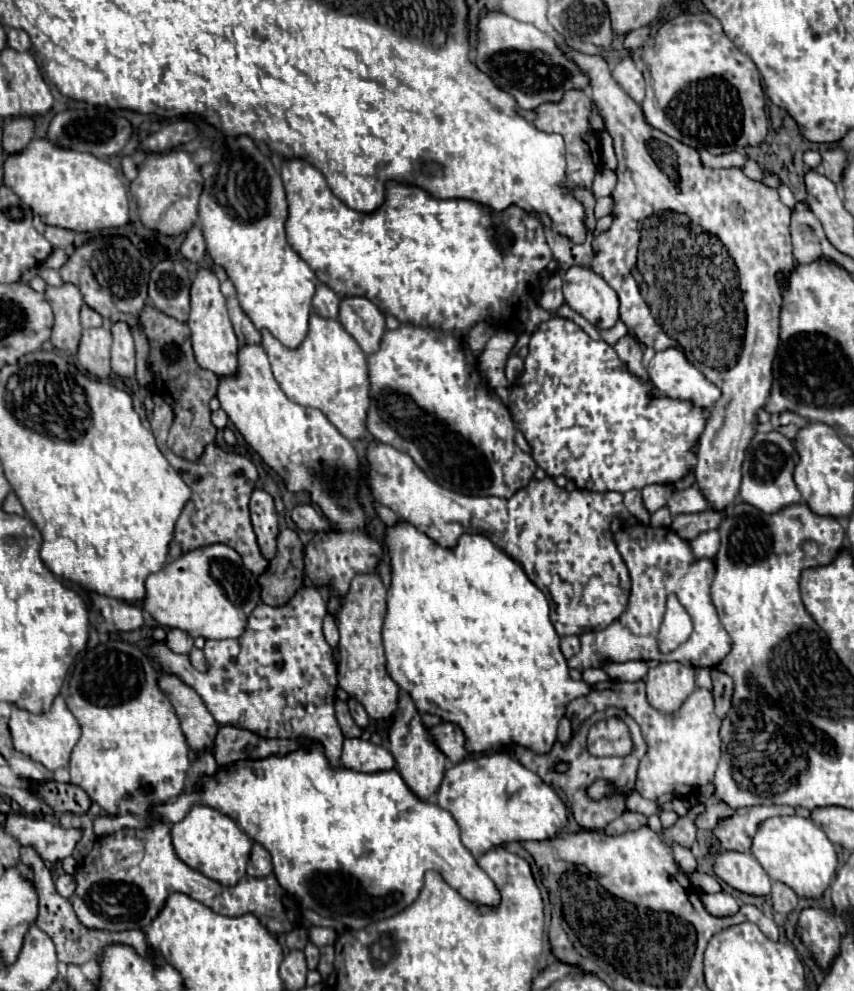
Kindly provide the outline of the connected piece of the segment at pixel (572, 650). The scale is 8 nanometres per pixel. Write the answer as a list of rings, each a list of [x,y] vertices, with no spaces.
[[[564,636],[560,640],[560,646],[562,646],[562,654],[566,658],[572,658],[580,650],[580,638],[578,636]]]

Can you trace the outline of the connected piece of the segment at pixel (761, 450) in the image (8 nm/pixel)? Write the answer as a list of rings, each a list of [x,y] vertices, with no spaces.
[[[756,432],[750,440],[750,446],[746,450],[746,458],[742,464],[742,486],[740,486],[740,498],[762,512],[778,512],[780,508],[786,508],[788,504],[798,504],[802,500],[792,474],[794,466],[798,462],[798,452],[792,446],[792,442],[782,436],[780,432]]]

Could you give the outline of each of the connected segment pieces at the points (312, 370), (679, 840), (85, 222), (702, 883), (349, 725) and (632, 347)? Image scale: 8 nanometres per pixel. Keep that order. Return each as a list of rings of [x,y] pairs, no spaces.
[[[310,314],[308,336],[298,348],[286,348],[268,330],[260,330],[262,348],[266,350],[272,372],[284,394],[302,406],[312,406],[324,412],[324,416],[338,428],[348,440],[360,440],[366,436],[364,420],[368,414],[368,362],[358,342],[344,330],[336,318],[322,318]]]
[[[690,810],[686,816],[682,816],[674,826],[664,828],[662,834],[664,838],[668,838],[674,844],[680,844],[684,848],[690,848],[696,840],[696,826],[694,826],[694,818],[696,814]]]
[[[34,138],[22,152],[6,156],[4,186],[12,188],[44,224],[76,232],[94,232],[128,224],[128,196],[118,170],[90,152],[62,148],[48,138]]]
[[[694,872],[694,874],[690,876],[690,880],[692,880],[694,886],[700,886],[706,894],[714,894],[714,892],[720,892],[720,890],[722,890],[716,878],[712,878],[712,876],[708,876],[708,874],[702,874],[702,872]]]
[[[336,700],[336,718],[338,718],[338,724],[342,728],[342,734],[346,738],[358,738],[362,734],[362,730],[354,724],[354,720],[352,720],[352,716],[348,712],[346,702],[342,702],[342,700]]]
[[[626,334],[624,338],[620,338],[620,340],[614,344],[614,350],[616,350],[616,354],[620,356],[620,360],[626,362],[626,368],[628,368],[632,374],[636,374],[636,376],[640,376],[640,378],[644,378],[644,380],[648,378],[646,368],[644,368],[644,364],[642,364],[642,348],[640,348],[638,340],[636,340],[632,334]]]

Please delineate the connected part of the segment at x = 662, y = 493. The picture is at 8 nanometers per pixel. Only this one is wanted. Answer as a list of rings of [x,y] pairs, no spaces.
[[[650,484],[642,488],[642,500],[644,506],[648,508],[648,512],[656,512],[658,508],[666,506],[668,498],[672,496],[672,488],[670,486],[662,486],[662,484]]]

